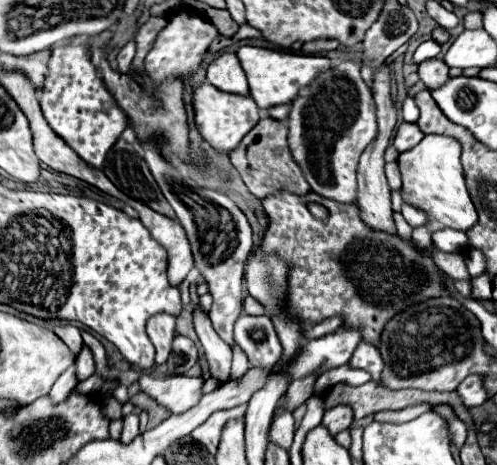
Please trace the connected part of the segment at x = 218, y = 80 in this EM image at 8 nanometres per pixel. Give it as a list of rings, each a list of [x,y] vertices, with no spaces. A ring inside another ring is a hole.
[[[227,51],[217,55],[209,67],[207,67],[207,81],[225,91],[225,93],[235,93],[235,95],[249,95],[247,79],[241,69],[241,63],[235,53]]]

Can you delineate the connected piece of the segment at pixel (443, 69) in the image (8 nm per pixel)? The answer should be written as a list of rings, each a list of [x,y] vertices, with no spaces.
[[[429,59],[429,61],[419,63],[417,75],[425,83],[425,87],[429,91],[433,91],[433,89],[441,87],[449,79],[449,67],[441,59]]]

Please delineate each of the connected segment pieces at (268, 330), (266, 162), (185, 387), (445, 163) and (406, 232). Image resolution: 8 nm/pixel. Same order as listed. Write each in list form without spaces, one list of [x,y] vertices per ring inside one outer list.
[[[243,313],[235,323],[235,341],[241,345],[249,357],[249,363],[255,367],[271,369],[283,353],[273,321],[267,315],[251,317]]]
[[[271,117],[259,119],[259,123],[243,137],[239,147],[231,151],[229,157],[249,191],[257,197],[267,197],[277,189],[287,189],[297,195],[309,191],[309,183],[299,165],[295,163],[287,145],[287,121],[277,121]]]
[[[141,373],[141,391],[149,393],[159,405],[167,407],[171,413],[183,413],[195,407],[203,397],[203,377],[173,375],[167,379],[153,379],[149,373]]]
[[[425,135],[421,143],[401,153],[397,159],[401,179],[403,179],[403,187],[401,187],[403,201],[425,209],[429,213],[427,225],[433,231],[439,231],[445,227],[469,231],[479,221],[477,209],[465,185],[465,173],[459,157],[461,157],[461,147],[457,139],[451,139],[447,135]]]
[[[393,212],[393,219],[399,236],[406,241],[412,240],[413,228],[405,221],[400,212]]]

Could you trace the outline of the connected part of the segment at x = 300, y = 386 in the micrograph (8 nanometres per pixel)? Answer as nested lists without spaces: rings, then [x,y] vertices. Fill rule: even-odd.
[[[307,377],[307,379],[297,379],[297,381],[293,381],[293,383],[289,385],[289,389],[287,389],[287,401],[285,401],[281,407],[293,411],[299,403],[305,403],[305,401],[315,393],[313,383],[315,383],[315,377]]]

